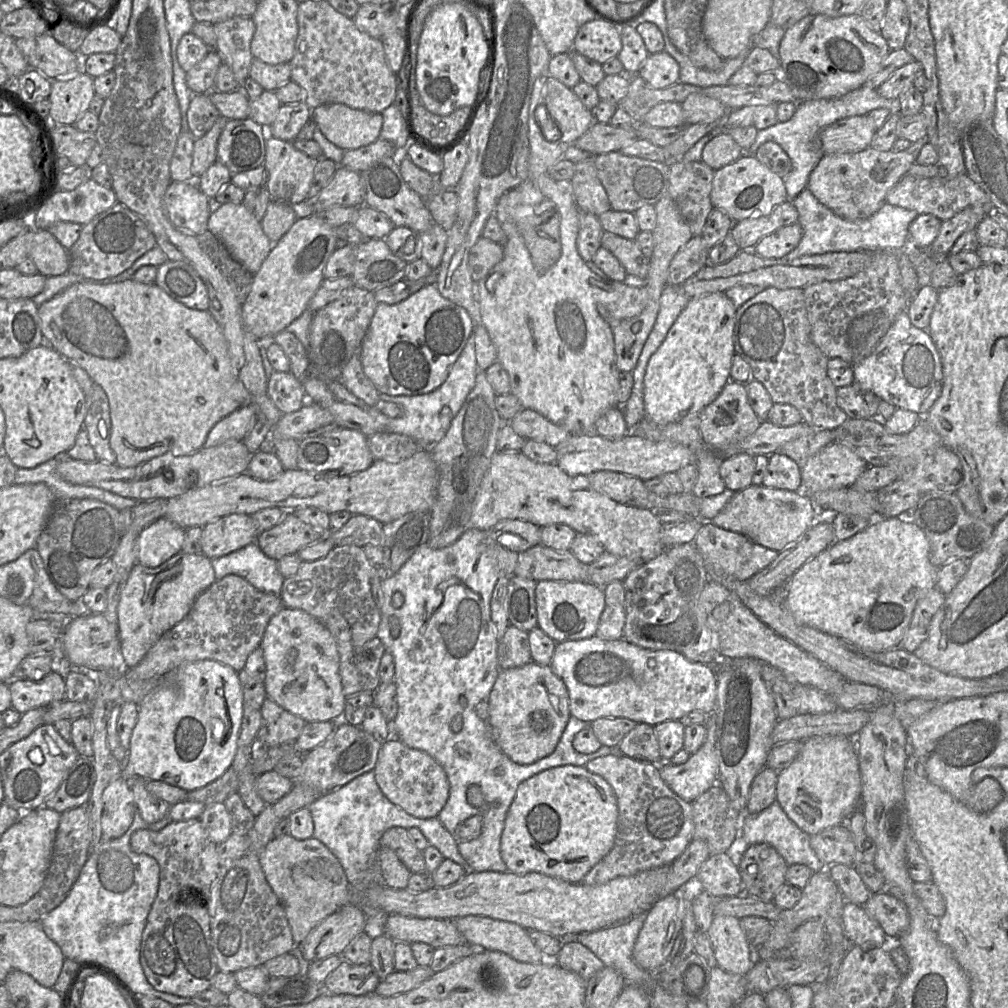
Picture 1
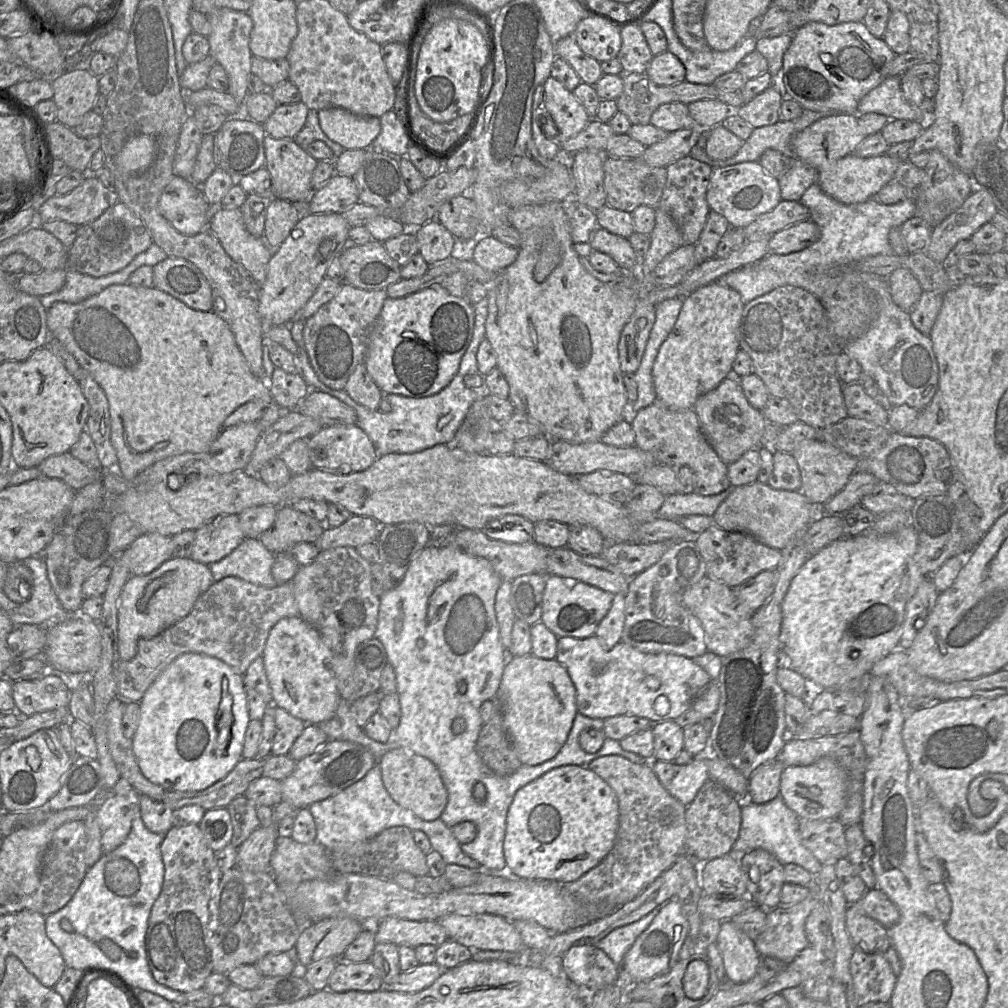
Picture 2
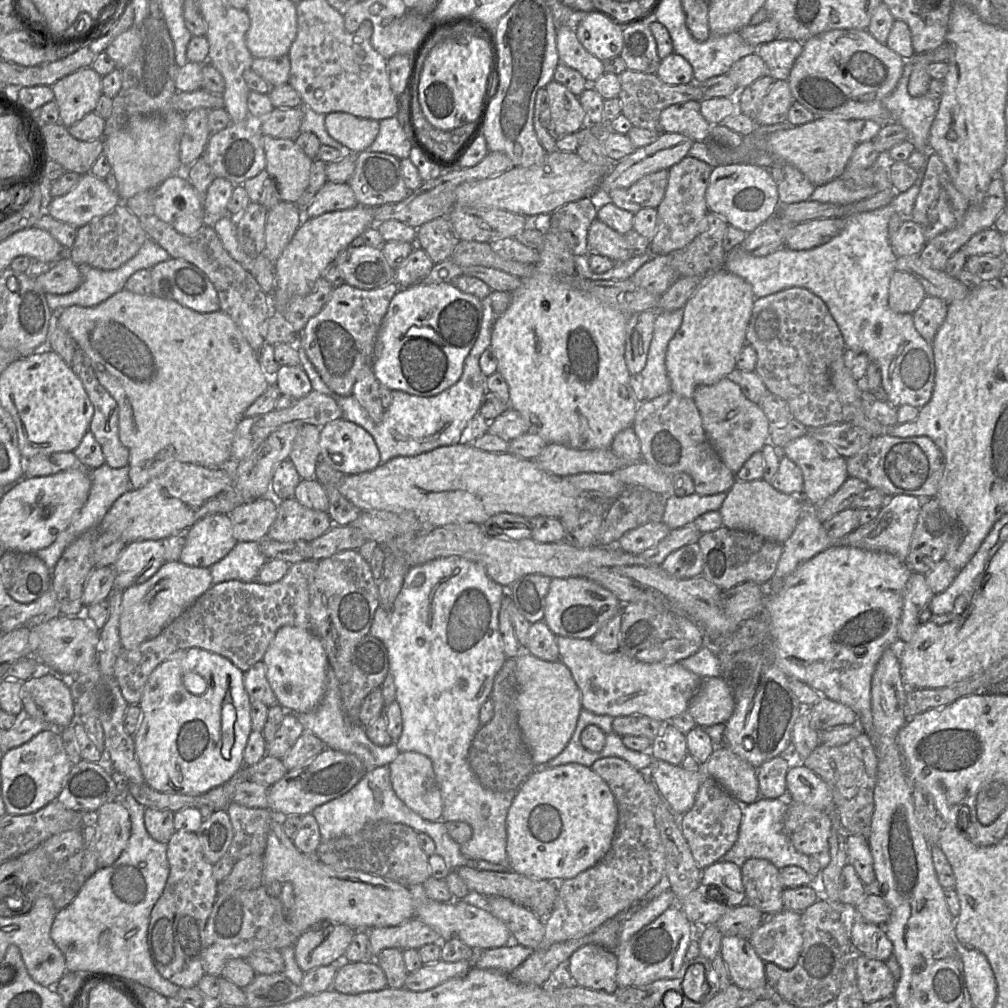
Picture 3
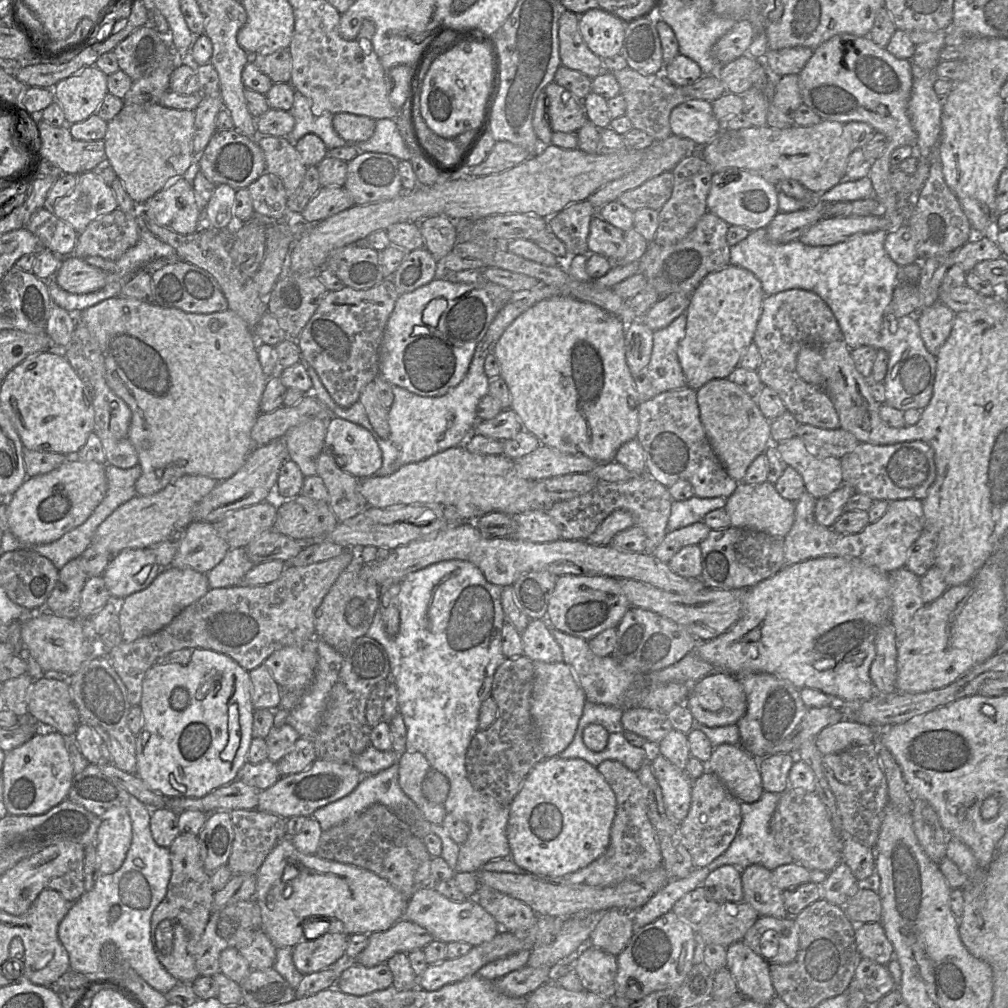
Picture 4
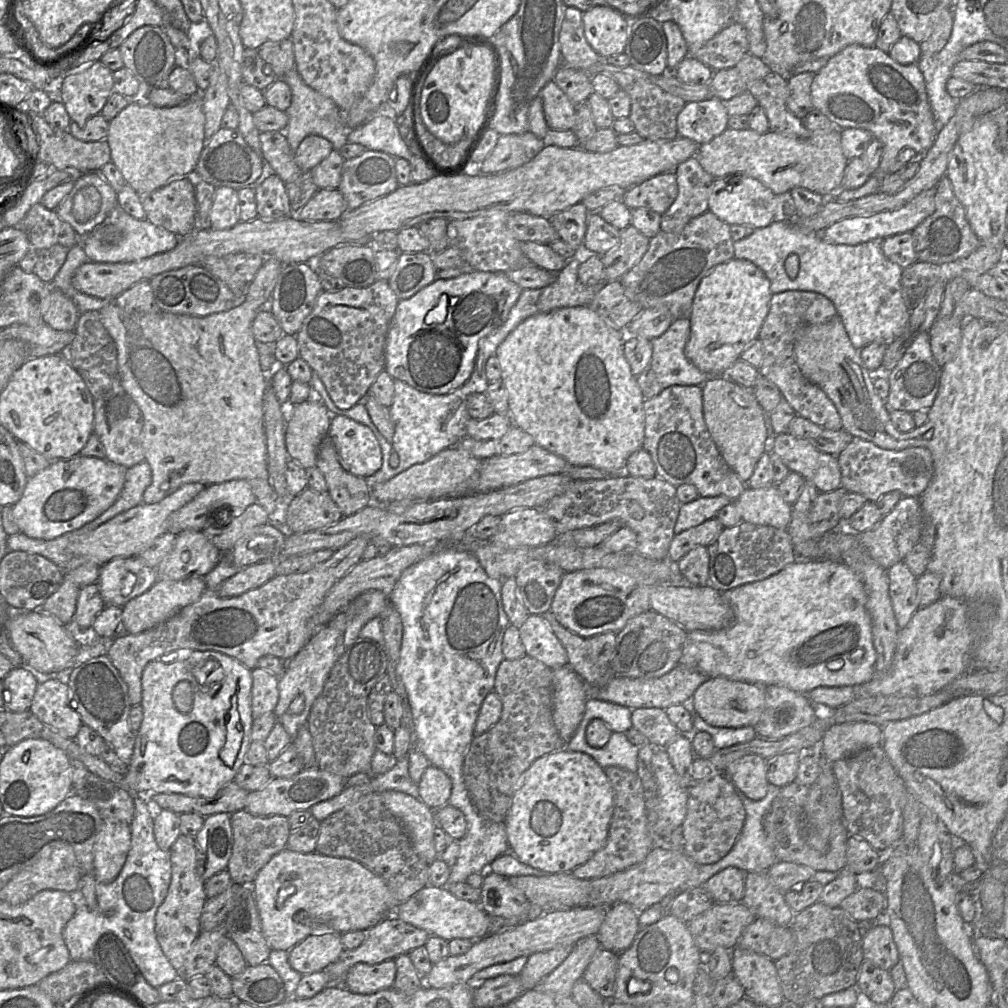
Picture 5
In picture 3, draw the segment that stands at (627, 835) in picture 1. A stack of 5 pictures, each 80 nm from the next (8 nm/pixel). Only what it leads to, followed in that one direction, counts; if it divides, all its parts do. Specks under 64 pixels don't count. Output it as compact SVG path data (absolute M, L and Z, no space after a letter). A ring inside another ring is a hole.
M604 757L591 766L610 787L618 808L618 821L607 854L594 866L571 879L558 883L558 896L552 912L544 919L545 935L535 950L544 950L551 945L592 933L609 919L620 916L632 906L636 906L644 896L657 885L665 875L666 857L661 837L655 822L655 809L664 800L650 779L647 771L639 771L619 757Z

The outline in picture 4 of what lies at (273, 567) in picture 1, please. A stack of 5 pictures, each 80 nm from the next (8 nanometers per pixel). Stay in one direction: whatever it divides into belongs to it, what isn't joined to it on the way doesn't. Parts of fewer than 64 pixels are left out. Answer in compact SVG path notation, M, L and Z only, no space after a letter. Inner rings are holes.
M245 547L229 549L224 558L207 574L210 588L238 585L255 564L248 558Z

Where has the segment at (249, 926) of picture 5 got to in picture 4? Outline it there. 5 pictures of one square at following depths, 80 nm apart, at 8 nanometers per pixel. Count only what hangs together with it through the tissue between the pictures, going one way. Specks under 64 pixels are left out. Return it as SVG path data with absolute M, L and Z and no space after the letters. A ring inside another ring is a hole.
M255 930L248 934L240 942L238 951L252 971L273 968L276 961L277 948L263 930Z

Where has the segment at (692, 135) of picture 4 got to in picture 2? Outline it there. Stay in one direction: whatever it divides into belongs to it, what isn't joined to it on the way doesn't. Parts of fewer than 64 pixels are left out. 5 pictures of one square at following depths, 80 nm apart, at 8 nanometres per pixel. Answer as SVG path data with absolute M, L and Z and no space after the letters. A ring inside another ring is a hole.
M680 102L660 105L653 112L650 124L668 133L681 129L699 128L689 113L688 105Z

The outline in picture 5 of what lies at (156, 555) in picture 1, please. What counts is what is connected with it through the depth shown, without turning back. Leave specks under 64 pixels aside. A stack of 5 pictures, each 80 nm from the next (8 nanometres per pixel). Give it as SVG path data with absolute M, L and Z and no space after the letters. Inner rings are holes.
M139 556L113 559L100 568L97 584L106 605L123 607L131 599L145 593L158 580L156 568L149 566Z

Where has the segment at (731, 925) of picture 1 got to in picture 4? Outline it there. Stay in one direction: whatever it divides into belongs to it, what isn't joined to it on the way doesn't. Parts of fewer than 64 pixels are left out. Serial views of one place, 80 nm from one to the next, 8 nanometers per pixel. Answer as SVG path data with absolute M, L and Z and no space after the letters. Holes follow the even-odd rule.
M743 941L727 947L726 968L734 978L739 993L768 1007L776 996L769 967L770 964Z

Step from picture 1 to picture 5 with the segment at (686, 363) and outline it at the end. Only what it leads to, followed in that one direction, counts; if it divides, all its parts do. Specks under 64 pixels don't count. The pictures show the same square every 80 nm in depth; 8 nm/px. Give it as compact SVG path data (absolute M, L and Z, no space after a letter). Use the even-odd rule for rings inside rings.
M732 258L712 268L700 281L690 311L690 334L684 348L686 358L700 371L721 376L742 352L758 339L768 314L770 281L755 264Z

